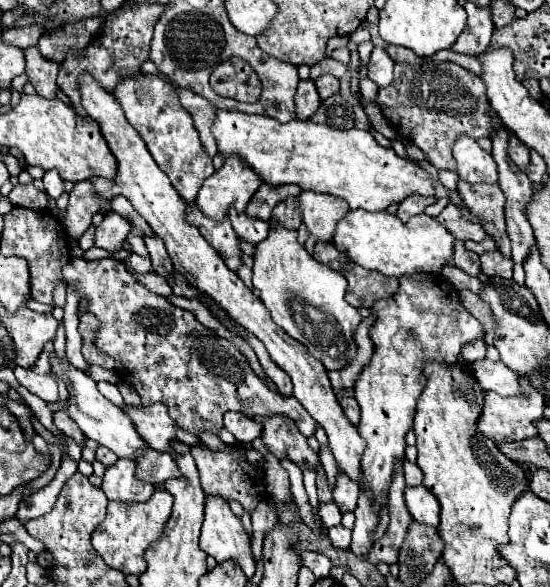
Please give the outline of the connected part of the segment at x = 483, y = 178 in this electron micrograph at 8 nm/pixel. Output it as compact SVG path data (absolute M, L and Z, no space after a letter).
M461 135L453 145L453 157L457 161L457 175L467 183L497 183L497 165L489 153L485 153L475 139Z

